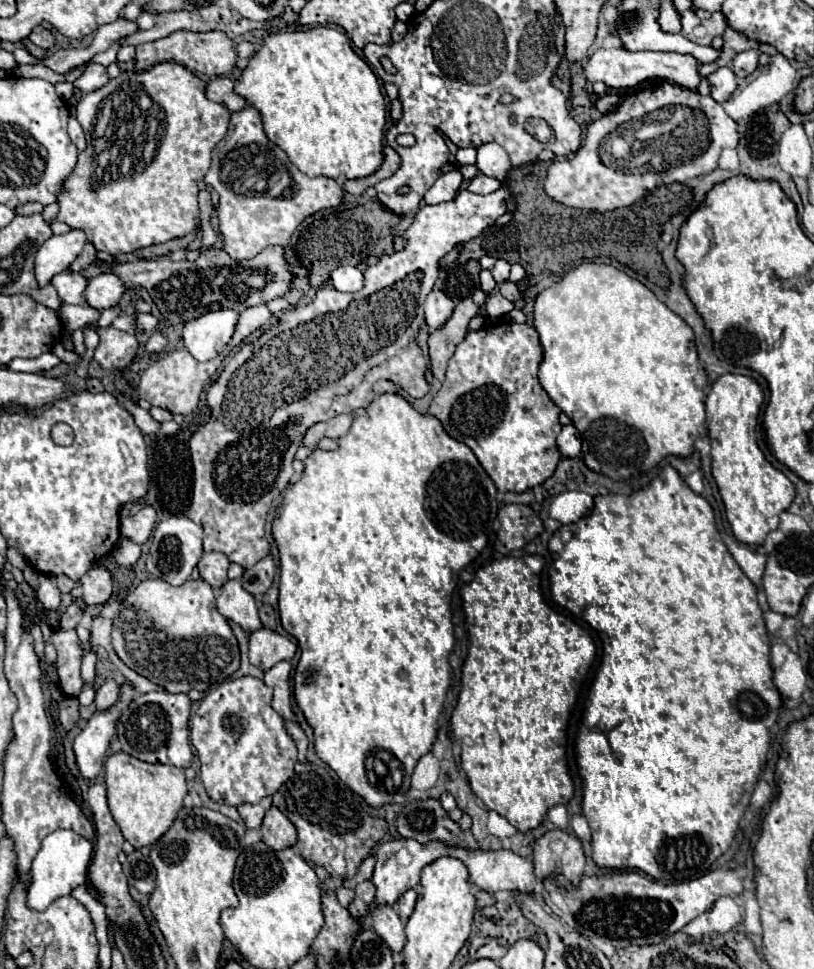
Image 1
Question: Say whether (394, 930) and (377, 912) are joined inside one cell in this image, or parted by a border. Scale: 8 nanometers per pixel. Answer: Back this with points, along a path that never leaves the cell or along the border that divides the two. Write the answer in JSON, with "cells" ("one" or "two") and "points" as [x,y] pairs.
{"cells":"one","points":[[396,928],[390,923]]}

